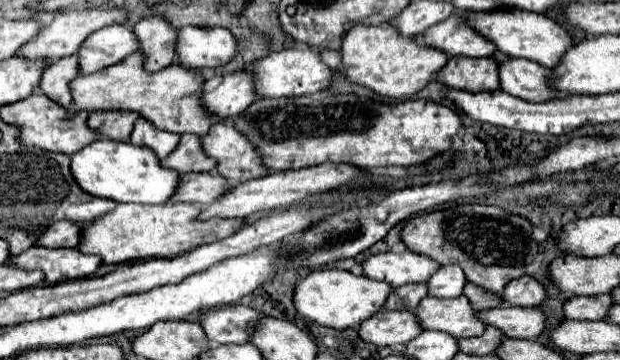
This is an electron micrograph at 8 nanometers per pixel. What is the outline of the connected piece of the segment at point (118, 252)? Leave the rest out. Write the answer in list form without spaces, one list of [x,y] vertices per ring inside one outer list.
[[[164,203],[164,205],[118,205],[114,211],[96,219],[82,231],[78,249],[88,255],[100,255],[106,265],[120,265],[128,261],[142,261],[150,257],[178,257],[198,245],[216,241],[216,237],[228,237],[236,229],[246,225],[246,219],[224,221],[212,217],[208,221],[198,219],[200,209],[188,203]]]

